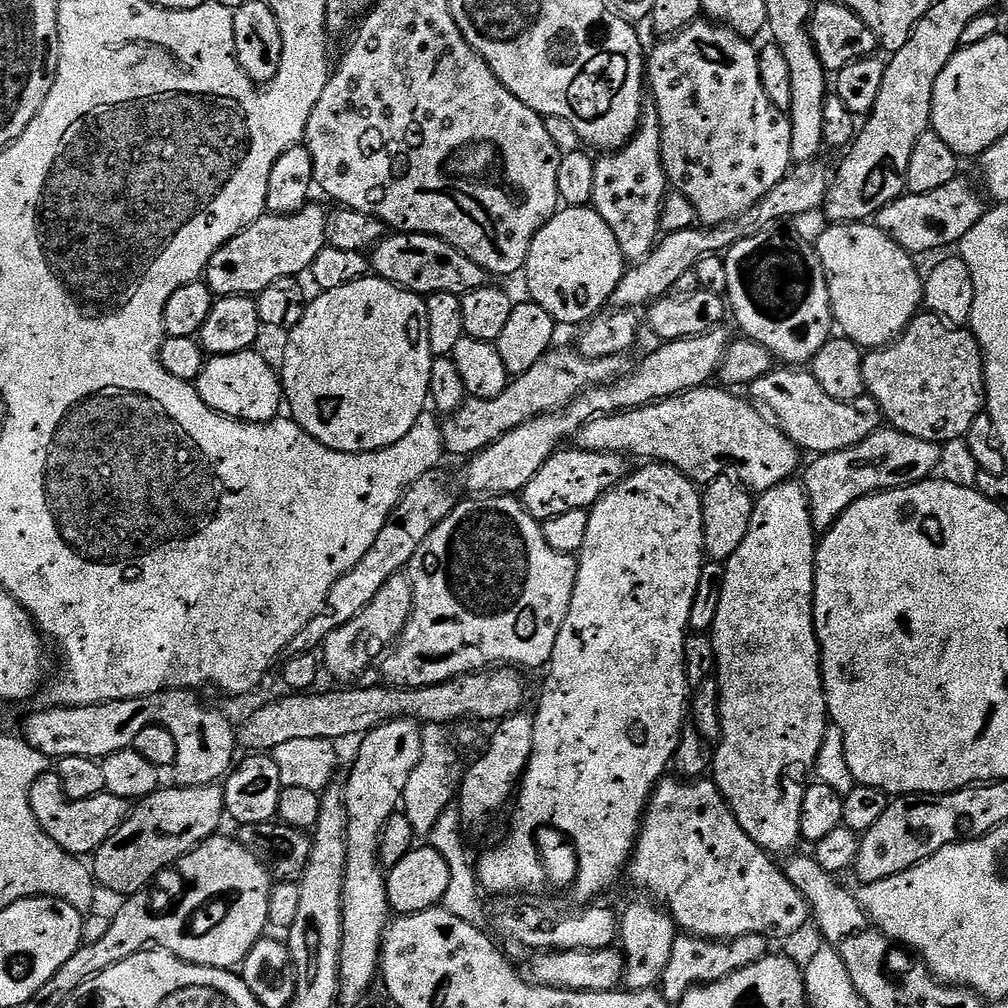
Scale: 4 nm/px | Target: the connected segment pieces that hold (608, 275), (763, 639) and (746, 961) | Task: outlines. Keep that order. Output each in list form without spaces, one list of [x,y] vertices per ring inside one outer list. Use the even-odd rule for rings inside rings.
[[[591,206],[561,207],[556,215],[547,220],[538,230],[528,251],[528,262],[522,269],[523,275],[528,275],[528,292],[532,295],[529,296],[531,303],[542,306],[542,310],[546,310],[546,314],[553,316],[557,325],[560,326],[564,324],[587,325],[603,309],[600,307],[611,301],[614,290],[625,271],[626,261],[618,246],[618,238],[614,238],[614,230],[606,226],[606,222]]]
[[[790,479],[770,490],[759,493],[754,500],[746,538],[742,538],[742,546],[738,546],[738,550],[734,550],[734,554],[724,564],[726,586],[722,586],[722,602],[718,602],[718,618],[714,618],[714,626],[710,633],[716,655],[714,679],[720,685],[720,744],[716,747],[716,757],[712,760],[710,776],[716,789],[723,794],[724,801],[734,814],[738,826],[742,826],[742,830],[746,830],[748,837],[769,854],[791,853],[795,849],[792,847],[798,842],[801,843],[802,798],[805,787],[816,767],[823,736],[830,725],[828,703],[824,697],[824,673],[820,670],[820,643],[816,637],[816,623],[812,613],[814,590],[816,589],[817,543],[818,533],[812,524],[812,512],[808,509],[808,493],[805,492],[803,483]]]
[[[687,934],[677,935],[674,950],[670,950],[670,962],[666,962],[666,970],[658,985],[669,1005],[676,1006],[690,989],[702,984],[713,984],[754,962],[769,955],[769,937],[750,934],[739,936],[733,940],[705,940]]]

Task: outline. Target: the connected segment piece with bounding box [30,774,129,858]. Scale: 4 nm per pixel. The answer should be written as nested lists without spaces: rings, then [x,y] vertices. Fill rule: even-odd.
[[[45,774],[36,779],[30,790],[30,806],[44,833],[63,852],[77,858],[91,857],[102,846],[102,842],[106,842],[106,838],[118,830],[120,823],[127,820],[129,814],[125,801],[119,800],[117,796],[101,794],[85,800],[67,799],[55,774]]]

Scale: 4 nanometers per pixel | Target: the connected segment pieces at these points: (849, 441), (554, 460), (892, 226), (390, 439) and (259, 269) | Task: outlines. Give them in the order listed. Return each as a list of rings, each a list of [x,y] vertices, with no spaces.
[[[777,367],[752,383],[750,392],[753,396],[751,399],[771,417],[776,427],[805,453],[823,454],[853,448],[877,432],[882,424],[880,408],[871,396],[865,394],[851,402],[830,398],[826,390],[818,386],[818,378],[814,378],[808,370]]]
[[[557,450],[524,487],[522,503],[535,520],[543,522],[558,518],[568,510],[591,509],[611,488],[623,484],[624,477],[629,475],[629,461],[623,456],[615,456],[612,452],[564,451]]]
[[[957,178],[930,194],[903,195],[877,213],[874,223],[909,254],[932,252],[947,244],[956,246],[963,236],[970,234],[970,230],[978,226],[984,216],[986,203],[984,204],[985,197],[981,196],[963,178]]]
[[[375,274],[364,276],[361,280],[350,282],[341,288],[330,288],[319,293],[316,301],[309,303],[304,309],[298,326],[294,326],[288,333],[288,345],[284,348],[284,372],[282,368],[282,396],[286,401],[286,408],[290,411],[291,419],[298,427],[306,430],[322,446],[333,448],[339,452],[374,452],[379,448],[394,446],[410,430],[414,430],[414,422],[418,422],[425,415],[424,407],[430,404],[428,391],[430,390],[430,370],[432,369],[433,354],[430,350],[430,322],[428,321],[428,302],[418,292],[408,292],[380,279]]]
[[[309,202],[299,208],[294,212],[287,214],[265,214],[259,216],[259,218],[252,223],[249,228],[242,229],[234,238],[227,240],[222,247],[220,247],[214,255],[210,258],[208,267],[206,269],[206,283],[208,289],[212,291],[213,297],[219,298],[222,296],[238,296],[241,294],[258,294],[262,290],[266,290],[266,286],[270,286],[270,282],[274,282],[278,278],[286,278],[287,276],[299,277],[300,272],[307,273],[312,267],[314,258],[318,258],[318,254],[326,247],[326,241],[324,238],[324,231],[328,225],[329,213],[324,212],[324,208],[320,204],[315,204],[315,202]]]

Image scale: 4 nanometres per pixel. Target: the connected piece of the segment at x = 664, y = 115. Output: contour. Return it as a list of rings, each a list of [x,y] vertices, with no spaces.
[[[701,18],[696,23],[691,24],[688,28],[683,28],[681,32],[676,33],[659,41],[661,44],[656,49],[649,51],[646,56],[646,84],[650,89],[650,100],[656,103],[654,114],[660,120],[660,137],[662,138],[662,160],[664,162],[664,173],[668,175],[669,185],[675,191],[680,192],[686,198],[690,198],[690,206],[694,206],[696,219],[704,226],[717,226],[719,224],[729,224],[732,220],[745,216],[753,206],[760,202],[760,199],[778,182],[782,182],[785,176],[789,175],[793,167],[792,158],[792,122],[785,113],[780,112],[766,98],[766,90],[762,90],[762,78],[758,62],[760,53],[757,45],[751,39],[739,36],[733,28],[717,26],[707,19]]]

